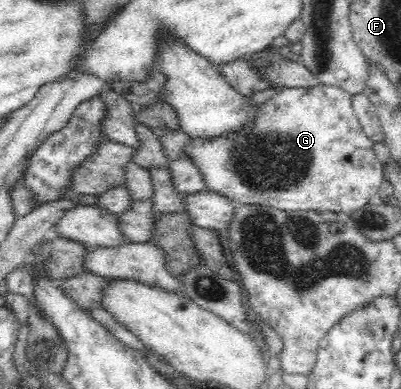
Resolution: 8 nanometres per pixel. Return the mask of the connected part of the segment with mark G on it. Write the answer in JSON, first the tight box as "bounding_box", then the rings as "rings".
{"bounding_box":[187,84,383,214],"rings":[[[319,84],[311,88],[286,88],[281,92],[269,99],[263,105],[260,105],[260,111],[258,112],[257,119],[253,124],[246,126],[239,134],[235,136],[226,136],[211,142],[203,140],[195,140],[188,148],[187,152],[191,154],[191,158],[195,160],[195,164],[199,166],[203,178],[205,178],[205,185],[209,191],[220,193],[224,197],[231,199],[231,202],[235,207],[237,206],[266,206],[275,208],[277,210],[291,213],[291,212],[334,212],[335,214],[353,214],[355,211],[359,211],[368,205],[371,197],[378,195],[379,185],[383,181],[382,176],[382,163],[375,156],[373,151],[374,143],[371,142],[369,137],[363,134],[363,128],[357,119],[357,116],[353,114],[353,106],[351,106],[352,95],[347,91],[340,89],[339,87],[327,86]]]}

